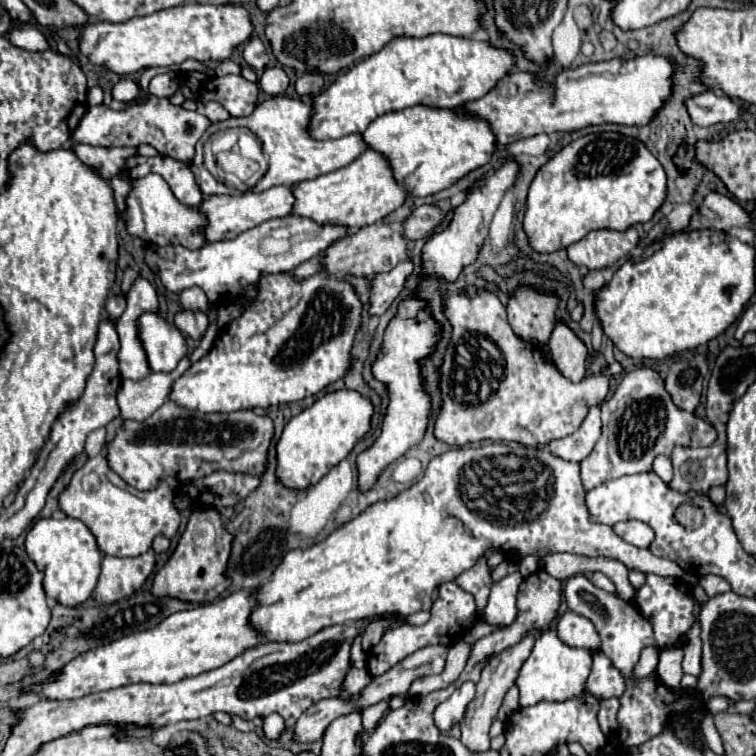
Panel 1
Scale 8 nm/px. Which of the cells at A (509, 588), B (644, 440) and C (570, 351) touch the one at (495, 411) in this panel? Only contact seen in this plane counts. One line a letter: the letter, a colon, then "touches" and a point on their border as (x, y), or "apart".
A: apart
B: touches (605, 400)
C: touches (564, 375)

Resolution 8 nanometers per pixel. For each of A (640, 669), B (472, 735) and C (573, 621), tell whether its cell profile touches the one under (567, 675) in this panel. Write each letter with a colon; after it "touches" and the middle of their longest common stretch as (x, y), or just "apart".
A: apart
B: touches (526, 659)
C: touches (571, 645)

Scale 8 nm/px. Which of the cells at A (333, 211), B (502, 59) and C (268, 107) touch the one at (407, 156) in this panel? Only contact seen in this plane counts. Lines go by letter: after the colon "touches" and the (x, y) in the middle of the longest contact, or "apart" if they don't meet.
A: touches (391, 168)
B: touches (410, 106)
C: touches (364, 141)

